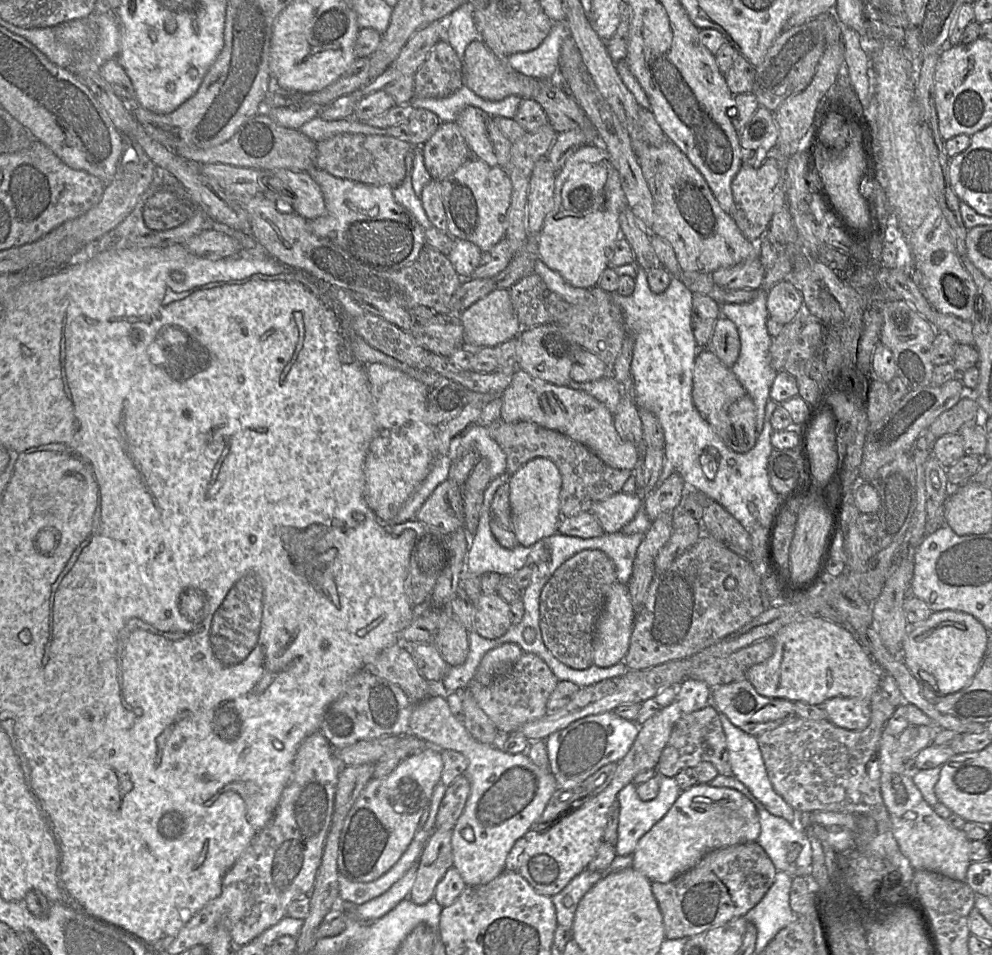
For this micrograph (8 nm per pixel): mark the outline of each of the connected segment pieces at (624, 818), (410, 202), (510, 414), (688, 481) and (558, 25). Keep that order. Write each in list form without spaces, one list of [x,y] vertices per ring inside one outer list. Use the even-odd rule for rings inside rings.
[[[659,776],[660,788],[657,797],[650,801],[643,801],[639,798],[636,786],[633,783],[625,786],[618,794],[619,801],[619,824],[618,840],[615,846],[617,855],[632,855],[641,839],[658,821],[660,821],[678,799],[682,790],[674,777]]]
[[[410,150],[405,156],[405,178],[400,185],[393,189],[395,201],[412,213],[417,222],[424,228],[432,226],[421,200],[416,196],[412,186],[412,169],[413,169],[414,150]]]
[[[516,370],[510,385],[502,393],[501,418],[505,422],[529,421],[558,431],[589,448],[610,467],[632,471],[637,463],[637,449],[623,440],[614,426],[614,417],[608,408],[590,394],[558,386]]]
[[[637,266],[633,293],[630,296],[621,296],[617,292],[609,294],[622,312],[625,335],[633,339],[631,374],[635,384],[635,404],[638,408],[648,410],[656,416],[664,434],[663,467],[654,489],[660,487],[672,473],[678,473],[687,487],[697,489],[721,504],[749,533],[754,529],[767,528],[781,497],[772,489],[768,474],[768,459],[774,450],[771,444],[774,429],[770,420],[780,403],[768,400],[763,429],[758,435],[755,446],[746,453],[734,452],[725,445],[693,404],[693,369],[699,349],[691,324],[693,293],[678,278],[672,277],[667,289],[655,294],[649,288],[647,272]]]
[[[566,17],[564,21],[554,22],[545,40],[533,51],[520,52],[509,56],[509,65],[517,72],[536,79],[554,79],[559,72],[559,63],[563,42],[570,36]]]

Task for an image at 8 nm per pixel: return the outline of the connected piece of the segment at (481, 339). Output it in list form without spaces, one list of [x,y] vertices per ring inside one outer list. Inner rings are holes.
[[[509,289],[494,290],[458,316],[466,347],[499,346],[522,331]]]

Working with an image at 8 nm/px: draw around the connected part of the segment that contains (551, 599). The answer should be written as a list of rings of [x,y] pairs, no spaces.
[[[582,550],[561,564],[541,590],[539,626],[543,642],[563,664],[583,670],[593,665],[593,638],[610,590],[617,582],[613,561],[600,550]]]

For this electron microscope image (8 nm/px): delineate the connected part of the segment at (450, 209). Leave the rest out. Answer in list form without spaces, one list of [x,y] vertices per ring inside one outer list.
[[[473,157],[439,183],[447,233],[452,238],[472,242],[482,252],[489,251],[504,238],[512,195],[512,183],[505,168],[491,167]]]

